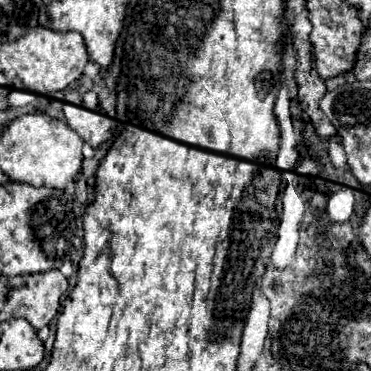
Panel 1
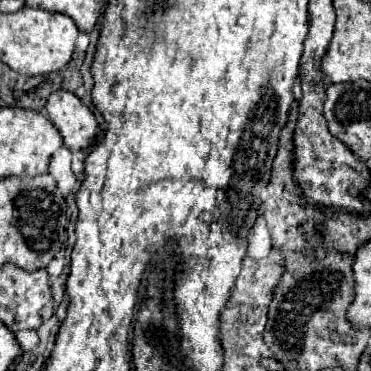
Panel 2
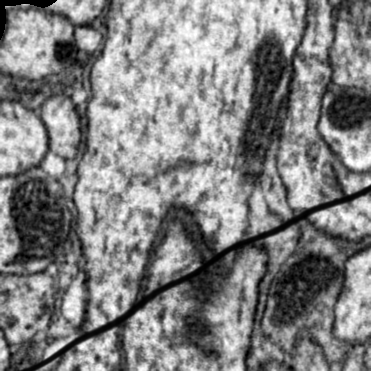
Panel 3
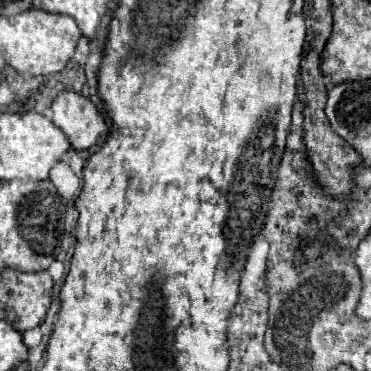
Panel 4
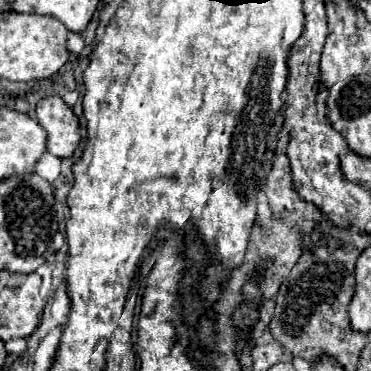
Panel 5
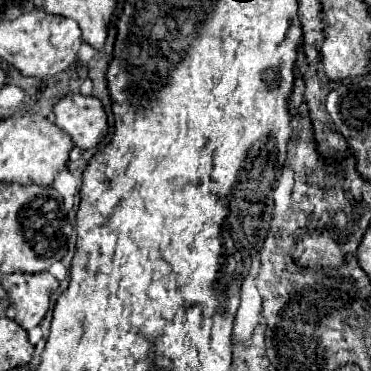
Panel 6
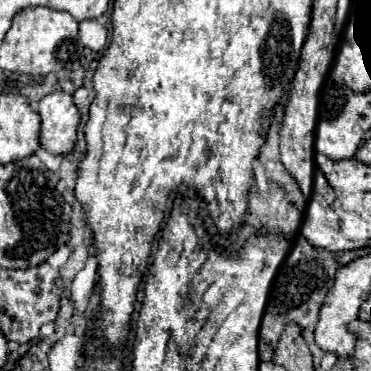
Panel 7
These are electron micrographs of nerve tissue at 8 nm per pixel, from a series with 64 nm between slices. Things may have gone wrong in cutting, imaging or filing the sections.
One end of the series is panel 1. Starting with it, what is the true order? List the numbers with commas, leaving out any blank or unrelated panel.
1, 6, 4, 2, 5, 3, 7

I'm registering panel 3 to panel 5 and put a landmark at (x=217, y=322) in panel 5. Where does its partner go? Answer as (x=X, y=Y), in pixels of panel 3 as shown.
(x=207, y=322)

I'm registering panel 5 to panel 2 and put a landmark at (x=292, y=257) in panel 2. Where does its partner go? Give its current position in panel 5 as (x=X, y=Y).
(x=299, y=251)

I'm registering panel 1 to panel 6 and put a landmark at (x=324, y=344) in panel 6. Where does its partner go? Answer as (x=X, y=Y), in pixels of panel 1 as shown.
(x=331, y=344)

